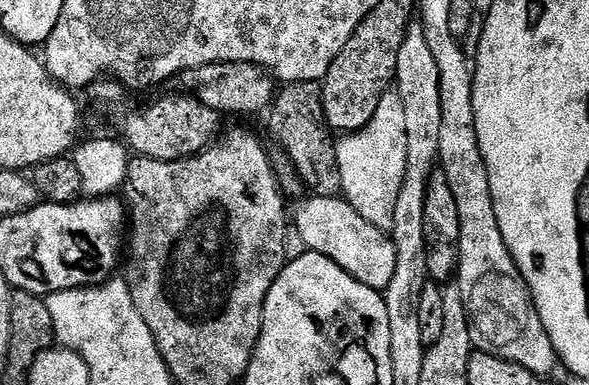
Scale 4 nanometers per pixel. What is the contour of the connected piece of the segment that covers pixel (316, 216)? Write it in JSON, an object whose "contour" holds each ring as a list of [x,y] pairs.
{"contour":[[[313,195],[306,203],[297,207],[295,215],[295,235],[302,239],[308,250],[326,255],[335,265],[339,265],[351,277],[355,277],[363,285],[384,292],[385,287],[395,277],[395,261],[397,250],[392,238],[375,225],[363,221],[359,213],[344,197],[323,197]]]}

